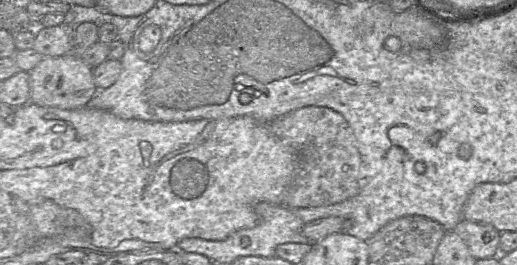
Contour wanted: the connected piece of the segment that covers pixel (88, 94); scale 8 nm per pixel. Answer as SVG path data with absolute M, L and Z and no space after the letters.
M66 54L60 57L45 57L29 71L30 102L60 109L85 107L98 91L93 69L80 56Z

